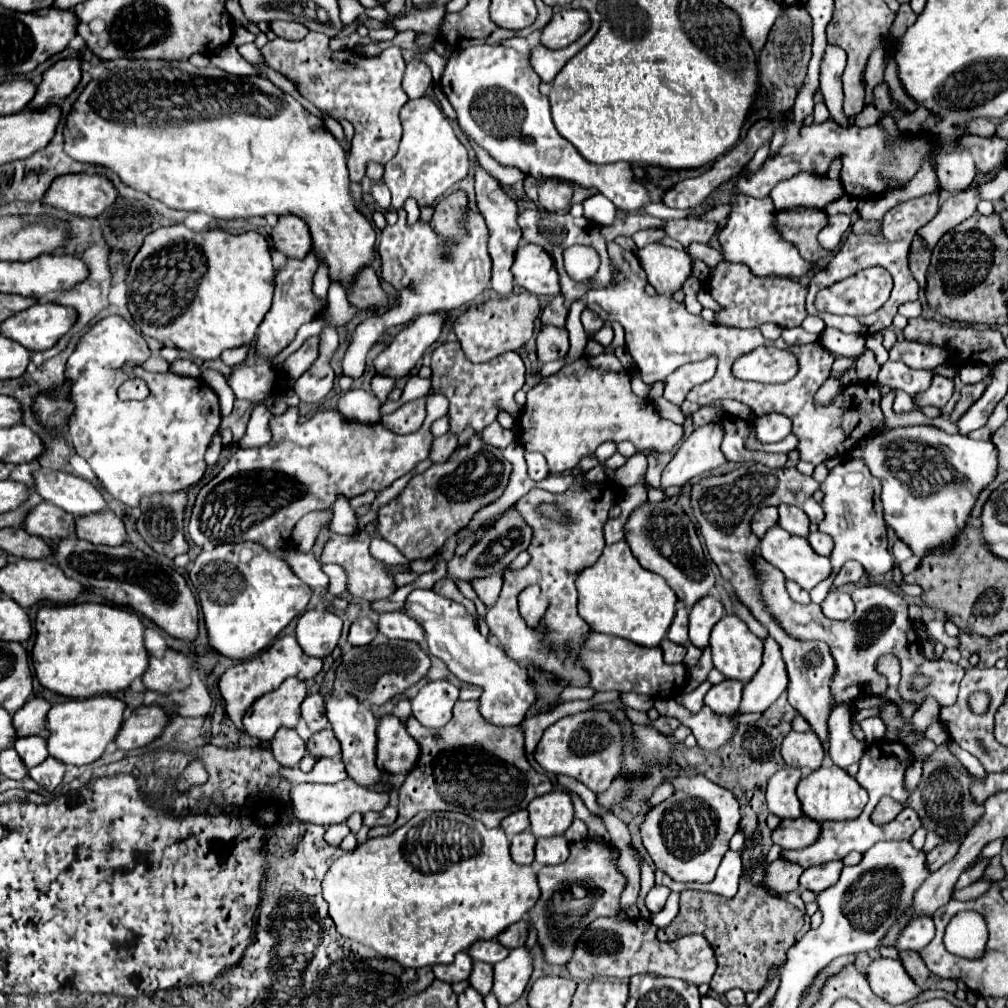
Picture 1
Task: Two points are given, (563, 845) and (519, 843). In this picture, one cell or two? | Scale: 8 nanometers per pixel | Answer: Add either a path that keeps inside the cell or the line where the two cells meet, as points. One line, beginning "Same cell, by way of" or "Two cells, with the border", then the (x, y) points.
Two cells, with the border (535, 865), (534, 849), (536, 839)

